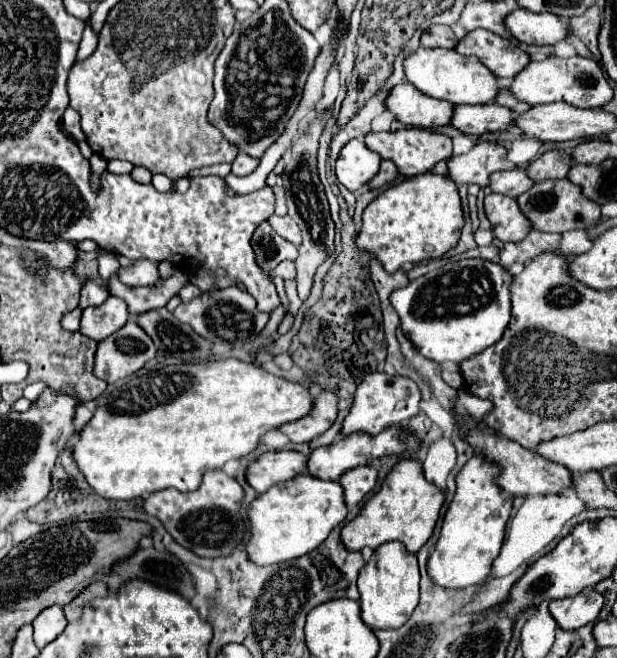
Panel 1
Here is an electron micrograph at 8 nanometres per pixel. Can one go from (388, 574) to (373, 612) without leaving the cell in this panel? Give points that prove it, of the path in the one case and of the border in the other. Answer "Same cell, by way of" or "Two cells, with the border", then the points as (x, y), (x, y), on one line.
Same cell, by way of (388, 593)

